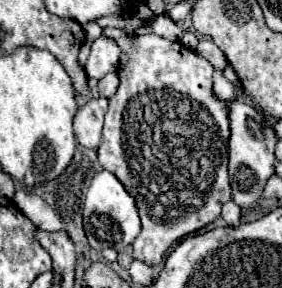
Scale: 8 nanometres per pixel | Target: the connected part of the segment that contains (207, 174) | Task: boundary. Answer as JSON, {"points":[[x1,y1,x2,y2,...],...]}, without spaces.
{"points":[[113,26,103,28,103,36,115,40,121,48,117,68,121,84,115,96,109,98,103,140,97,150,99,164,119,178,139,210,141,234,133,242,133,258,157,264,173,242,211,224,221,214,221,206,231,200,227,178,227,104,213,94,213,66,181,42]]}

